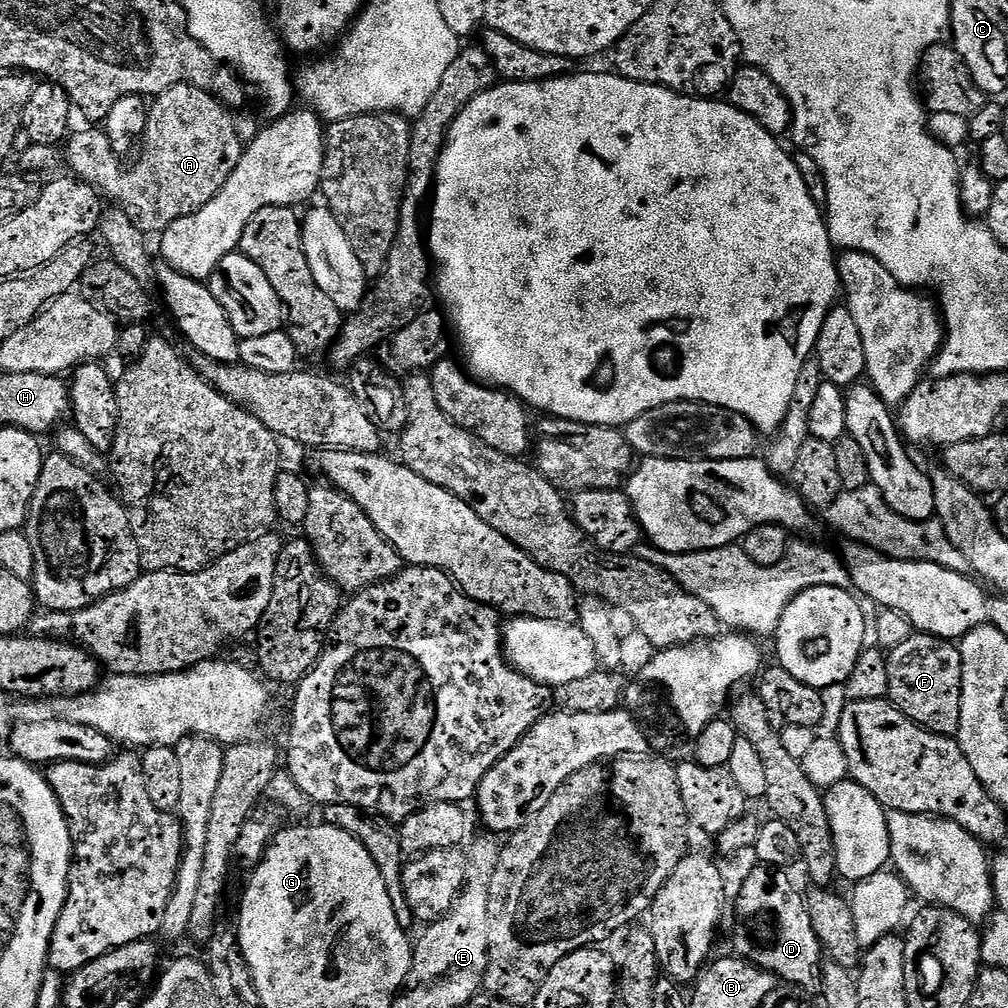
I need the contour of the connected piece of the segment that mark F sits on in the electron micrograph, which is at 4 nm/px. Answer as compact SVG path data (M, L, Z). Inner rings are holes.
M913 634L887 653L890 686L887 699L901 712L939 736L955 737L962 702L962 658L960 649L941 636Z

